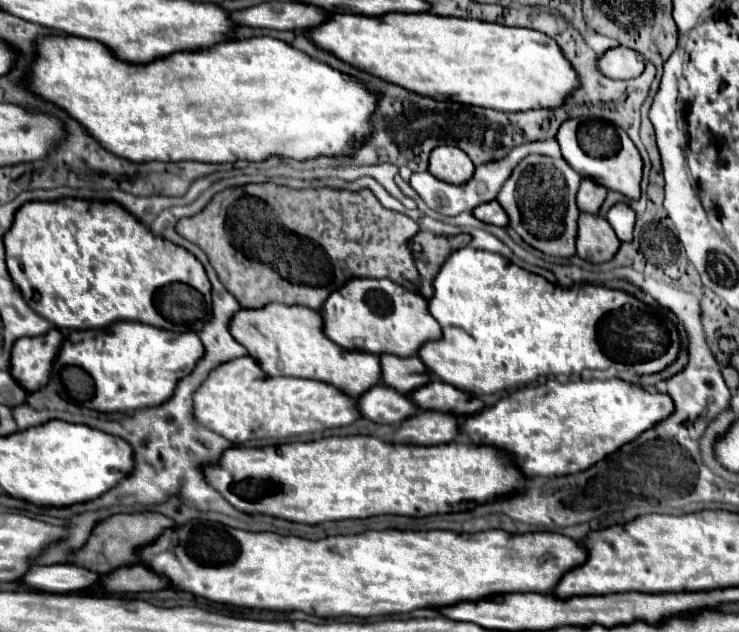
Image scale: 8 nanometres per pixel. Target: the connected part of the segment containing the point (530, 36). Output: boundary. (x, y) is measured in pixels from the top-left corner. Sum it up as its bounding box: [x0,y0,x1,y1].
[306,12,578,112]

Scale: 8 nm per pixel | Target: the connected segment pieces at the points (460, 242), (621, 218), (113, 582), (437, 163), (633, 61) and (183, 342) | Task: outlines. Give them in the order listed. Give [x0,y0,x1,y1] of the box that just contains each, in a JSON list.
[[412,232,470,300],[606,202,636,242],[102,566,170,592],[430,146,474,184],[598,46,644,80],[54,322,204,412]]

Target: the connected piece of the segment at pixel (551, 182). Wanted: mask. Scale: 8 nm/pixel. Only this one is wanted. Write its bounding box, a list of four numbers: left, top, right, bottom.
[498,154,580,258]

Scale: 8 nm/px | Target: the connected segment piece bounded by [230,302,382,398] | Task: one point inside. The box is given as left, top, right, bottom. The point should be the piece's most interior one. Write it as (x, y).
(285, 340)

